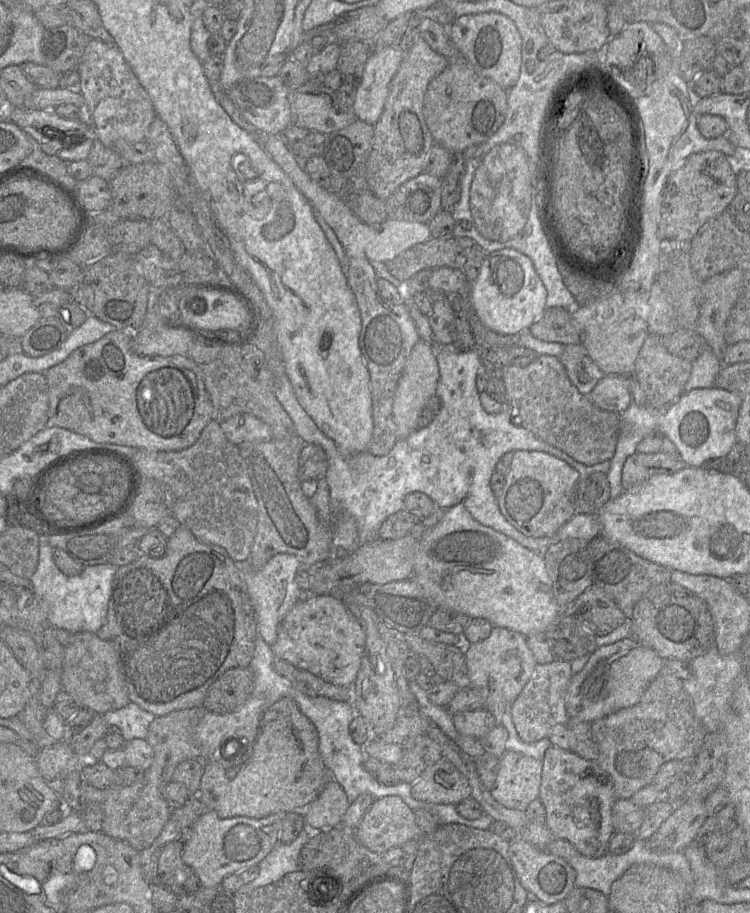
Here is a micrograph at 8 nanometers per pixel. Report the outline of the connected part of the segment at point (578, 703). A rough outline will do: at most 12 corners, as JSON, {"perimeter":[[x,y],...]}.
{"perimeter":[[632,637],[598,647],[572,676],[569,720],[637,704],[664,665]]}

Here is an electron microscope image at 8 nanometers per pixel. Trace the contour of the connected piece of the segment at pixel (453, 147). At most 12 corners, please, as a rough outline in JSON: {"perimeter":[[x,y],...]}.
{"perimeter":[[447,27],[418,33],[448,61],[428,84],[435,143],[464,152],[505,121],[508,90],[474,69]]}

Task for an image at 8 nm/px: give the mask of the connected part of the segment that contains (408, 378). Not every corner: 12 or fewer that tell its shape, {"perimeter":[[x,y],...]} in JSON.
{"perimeter":[[430,344],[412,348],[394,395],[397,439],[419,428],[436,395],[439,367]]}

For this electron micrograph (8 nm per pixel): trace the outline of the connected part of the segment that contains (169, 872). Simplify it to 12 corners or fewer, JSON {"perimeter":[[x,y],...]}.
{"perimeter":[[180,838],[166,844],[157,882],[178,897],[202,889],[182,860]]}

